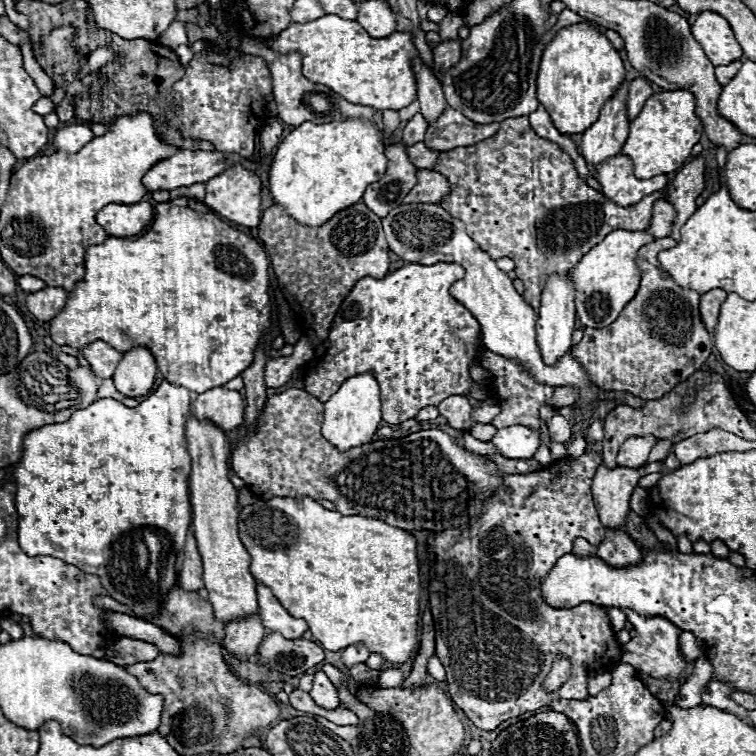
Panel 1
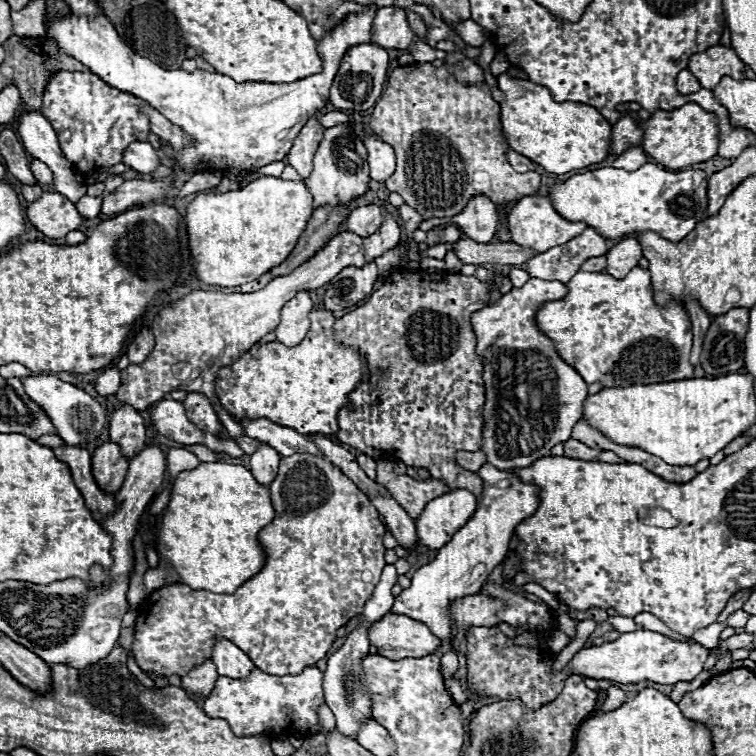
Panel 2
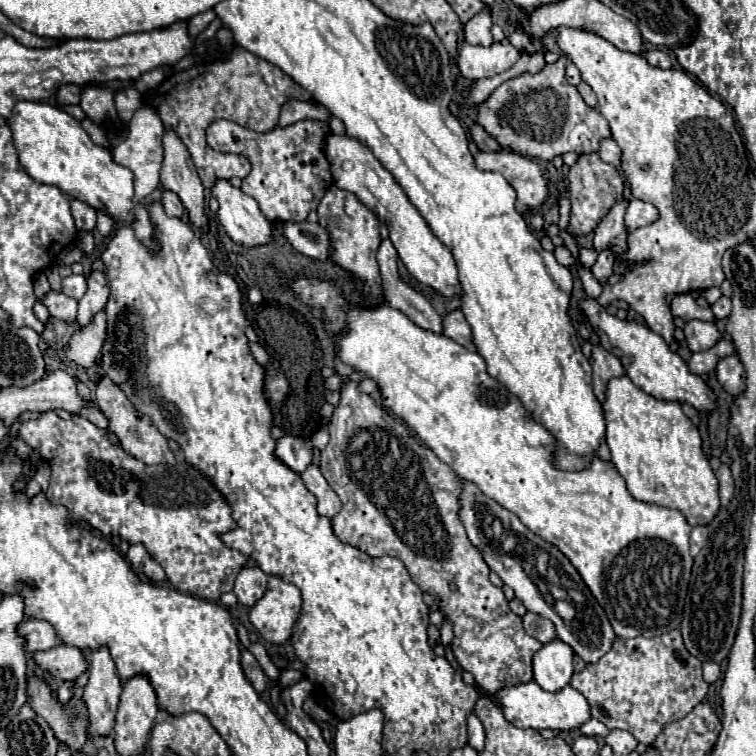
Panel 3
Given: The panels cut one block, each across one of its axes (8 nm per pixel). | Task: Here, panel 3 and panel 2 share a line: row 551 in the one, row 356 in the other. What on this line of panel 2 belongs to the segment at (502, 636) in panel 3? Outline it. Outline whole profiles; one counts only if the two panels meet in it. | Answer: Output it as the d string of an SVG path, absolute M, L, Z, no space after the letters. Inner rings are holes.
M398 270L394 274L388 276L386 284L376 290L370 300L356 308L354 312L342 316L336 320L334 324L334 336L340 344L344 346L350 346L350 348L356 348L358 354L362 354L364 358L364 364L366 364L366 380L362 380L354 392L348 394L348 406L340 408L338 412L338 432L336 432L336 438L342 442L342 444L348 444L356 450L360 450L362 454L374 458L374 460L400 460L404 462L406 466L412 466L412 468L426 468L430 472L432 478L438 478L442 482L446 482L448 490L470 490L478 500L482 496L482 480L478 478L476 472L470 472L470 470L464 470L462 466L458 466L456 462L456 452L460 450L478 450L484 442L482 438L482 426L484 426L484 416L482 416L482 410L484 410L484 402L486 402L486 394L484 394L484 382L482 382L482 358L474 352L476 348L476 336L474 336L474 330L470 326L470 314L484 308L486 304L490 302L490 288L486 282L480 282L476 280L474 276L464 276L464 274L444 274L442 280L436 280L436 272L430 272L426 276L426 270L416 270L416 272L410 272L410 270Z

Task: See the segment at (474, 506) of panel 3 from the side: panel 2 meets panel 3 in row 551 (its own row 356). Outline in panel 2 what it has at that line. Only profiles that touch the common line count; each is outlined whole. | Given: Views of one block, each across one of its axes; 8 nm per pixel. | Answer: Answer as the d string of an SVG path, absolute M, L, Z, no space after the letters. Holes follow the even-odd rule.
M530 278L522 288L512 288L498 302L472 314L472 328L476 334L476 354L484 362L484 386L486 386L486 406L484 406L484 444L480 450L486 452L488 464L498 470L524 468L542 456L550 456L552 446L566 442L572 434L574 424L582 418L582 402L588 396L588 384L582 376L568 366L556 352L550 338L538 332L534 316L540 304L548 300L564 298L568 288L558 280Z

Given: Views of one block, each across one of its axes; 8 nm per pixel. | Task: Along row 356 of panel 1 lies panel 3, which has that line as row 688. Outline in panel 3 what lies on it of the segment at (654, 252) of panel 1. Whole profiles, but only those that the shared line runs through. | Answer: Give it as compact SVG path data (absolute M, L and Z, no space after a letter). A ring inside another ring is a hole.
M670 630L658 638L616 638L610 652L572 676L570 686L588 698L592 718L610 730L628 730L646 746L656 740L666 724L684 718L708 692L700 662L684 648L680 630Z

